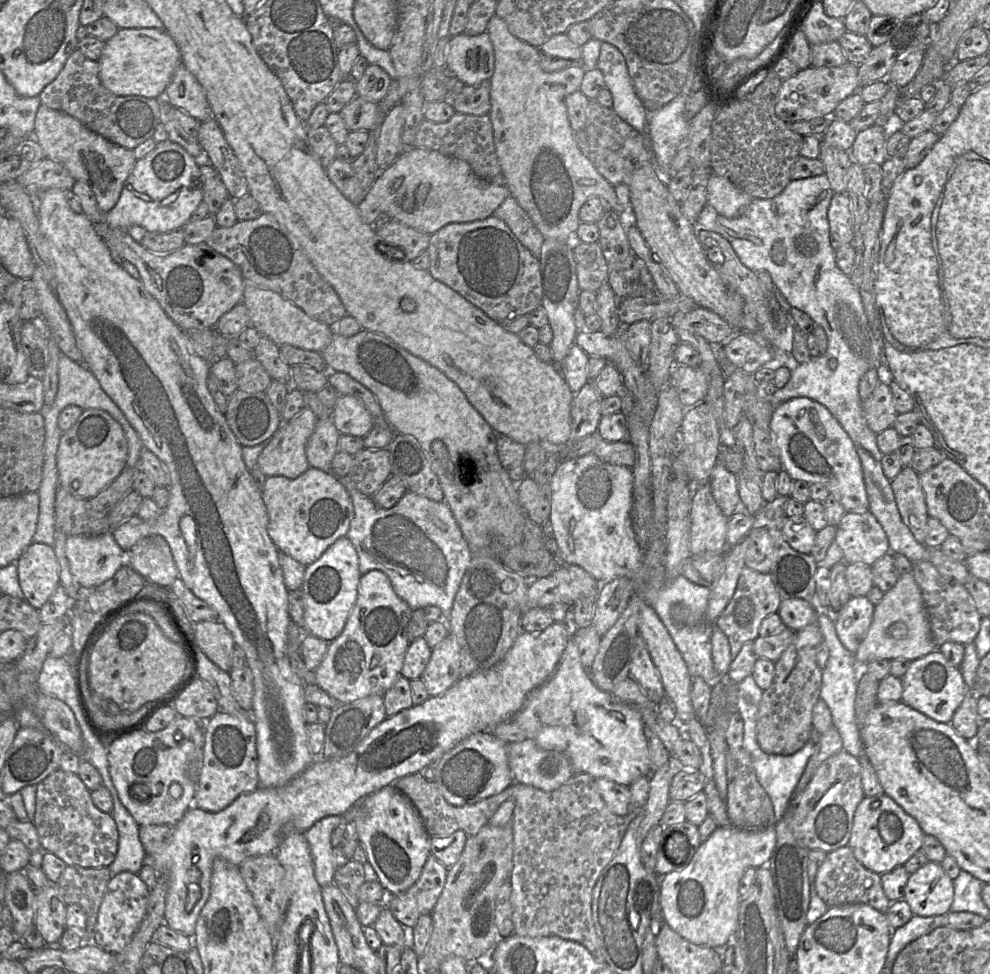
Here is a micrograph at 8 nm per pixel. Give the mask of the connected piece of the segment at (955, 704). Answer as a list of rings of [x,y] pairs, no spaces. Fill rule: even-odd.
[[[938,649],[911,661],[901,680],[903,685],[901,701],[941,723],[951,722],[968,692],[959,668],[952,666]]]

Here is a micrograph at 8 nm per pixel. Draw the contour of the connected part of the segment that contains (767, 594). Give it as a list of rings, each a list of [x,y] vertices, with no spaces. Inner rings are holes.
[[[748,567],[742,569],[733,597],[713,624],[727,636],[732,660],[745,643],[753,642],[759,636],[761,622],[770,614],[777,613],[781,600],[770,574]]]

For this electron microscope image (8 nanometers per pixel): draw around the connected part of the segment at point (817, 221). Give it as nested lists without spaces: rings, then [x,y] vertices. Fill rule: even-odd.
[[[825,174],[791,180],[784,190],[774,198],[753,199],[745,212],[736,218],[726,218],[717,213],[713,207],[706,205],[694,224],[695,232],[697,228],[702,228],[725,238],[731,244],[739,260],[747,268],[756,273],[762,270],[767,271],[790,306],[808,314],[816,325],[825,330],[828,339],[825,354],[817,358],[812,357],[809,362],[799,364],[792,371],[788,383],[772,395],[771,403],[779,405],[793,398],[807,397],[824,405],[838,420],[855,446],[862,465],[869,500],[869,511],[882,526],[888,539],[890,552],[892,554],[902,554],[911,562],[930,561],[930,548],[917,542],[902,520],[891,487],[891,480],[883,472],[883,454],[878,448],[877,434],[869,428],[861,407],[859,382],[868,370],[882,368],[884,364],[884,343],[874,333],[870,325],[859,289],[853,285],[850,277],[844,274],[836,264],[835,249],[830,242],[830,227],[827,217],[833,195],[834,191],[831,189],[830,182]],[[830,358],[838,360],[838,367],[834,371],[828,366]]]

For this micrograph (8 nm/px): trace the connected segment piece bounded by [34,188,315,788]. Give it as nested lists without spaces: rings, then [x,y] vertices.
[[[52,188],[46,190],[39,195],[37,200],[34,200],[35,213],[39,220],[40,230],[49,242],[55,265],[53,292],[67,314],[77,346],[83,355],[85,367],[95,376],[102,389],[120,408],[128,422],[139,435],[144,448],[151,451],[161,461],[170,477],[168,504],[165,509],[163,509],[162,514],[158,519],[154,521],[145,521],[134,515],[113,528],[111,532],[118,545],[124,551],[131,550],[145,537],[151,535],[162,536],[170,547],[174,562],[178,569],[179,577],[186,587],[216,611],[219,620],[231,633],[235,644],[244,651],[246,666],[251,669],[253,675],[252,713],[256,729],[259,787],[274,788],[283,786],[309,767],[315,761],[315,756],[310,752],[307,743],[307,723],[304,718],[304,705],[306,703],[304,697],[305,684],[300,676],[292,669],[288,657],[287,630],[290,624],[288,589],[284,584],[282,569],[279,563],[279,550],[268,534],[268,514],[263,502],[261,490],[255,485],[250,475],[250,471],[243,461],[241,452],[242,445],[238,442],[229,428],[224,414],[218,410],[217,404],[208,390],[207,377],[210,372],[210,362],[194,352],[184,331],[182,331],[182,329],[165,313],[156,299],[146,291],[142,282],[134,279],[120,265],[113,261],[111,252],[96,231],[95,225],[84,213],[75,213],[70,208],[70,194],[72,194],[70,191]]]

